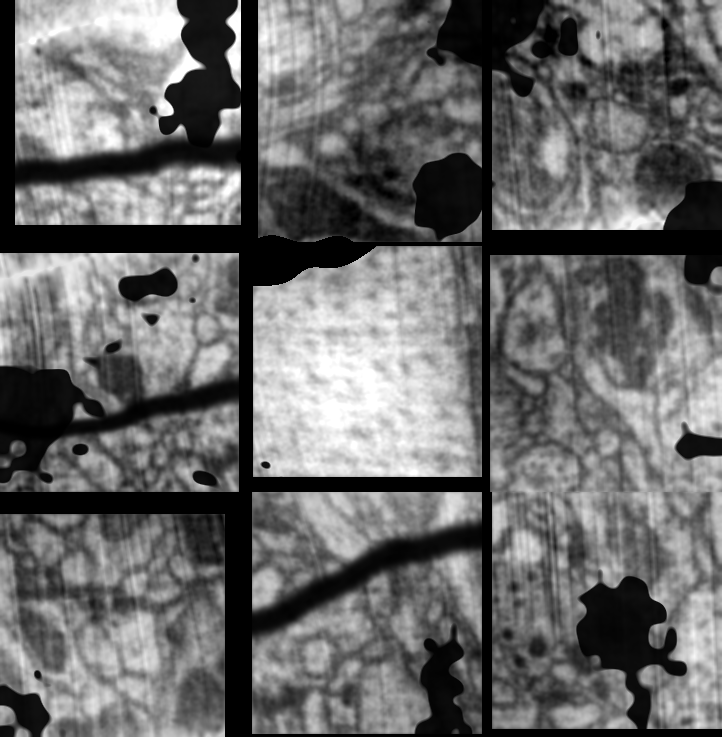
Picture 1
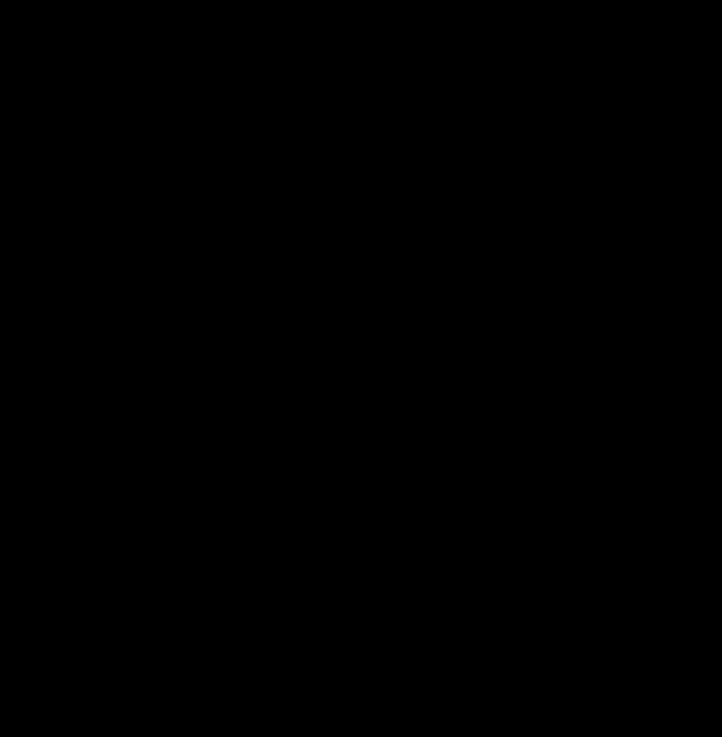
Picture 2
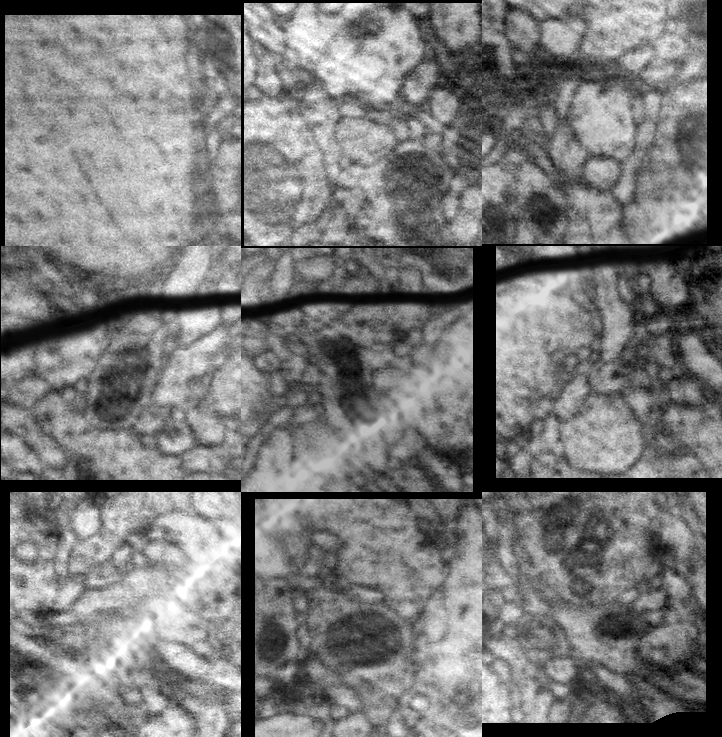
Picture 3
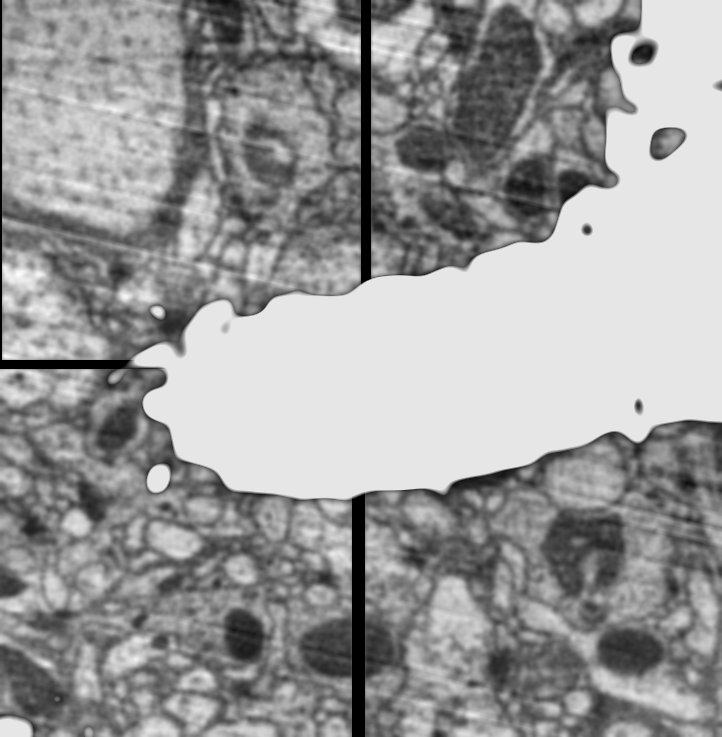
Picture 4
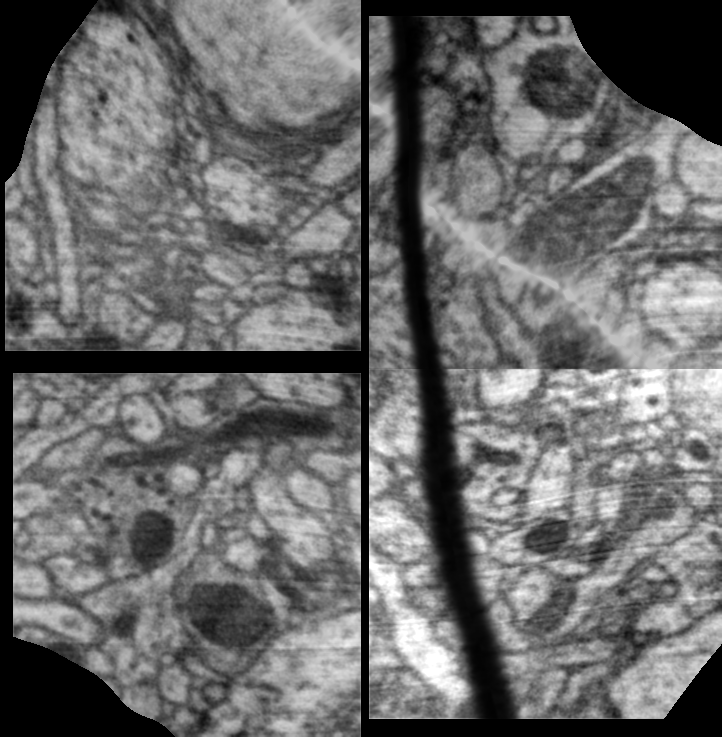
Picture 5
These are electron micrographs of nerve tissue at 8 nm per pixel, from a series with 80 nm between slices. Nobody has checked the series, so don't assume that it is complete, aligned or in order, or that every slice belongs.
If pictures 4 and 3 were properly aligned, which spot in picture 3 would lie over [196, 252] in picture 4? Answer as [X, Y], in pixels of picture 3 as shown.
[192, 275]

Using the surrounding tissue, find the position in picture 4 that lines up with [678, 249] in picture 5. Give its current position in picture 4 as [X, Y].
[598, 61]

